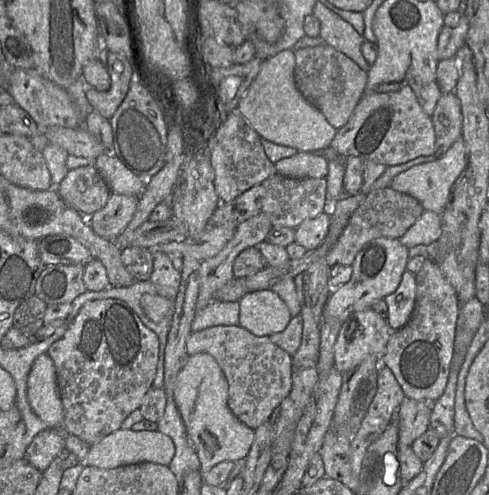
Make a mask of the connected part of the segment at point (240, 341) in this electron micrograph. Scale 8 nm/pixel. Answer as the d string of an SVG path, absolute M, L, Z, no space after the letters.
M240 325L214 326L192 332L186 340L189 356L209 353L217 361L228 382L227 404L233 415L256 430L269 419L292 388L292 357L268 336L255 336Z

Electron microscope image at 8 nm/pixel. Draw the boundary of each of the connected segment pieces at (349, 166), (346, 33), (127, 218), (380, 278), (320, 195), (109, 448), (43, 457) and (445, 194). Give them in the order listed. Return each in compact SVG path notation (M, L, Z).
M350 156L345 159L345 174L342 194L367 194L376 180L387 169L387 166L373 159Z
M319 1L315 3L312 15L320 21L319 36L310 38L305 35L291 50L295 52L302 48L330 45L368 72L369 64L362 54L363 36Z
M112 193L107 204L87 220L94 233L109 241L115 241L132 220L139 196Z
M377 238L368 242L358 252L352 267L350 280L339 288L333 288L322 312L322 320L328 323L340 323L357 311L371 308L378 301L393 293L400 284L409 259L408 248L396 238Z
M278 173L261 183L264 188L262 213L270 219L273 227L297 228L303 221L313 219L324 212L326 203L326 178L291 178Z
M119 429L93 445L82 463L102 469L114 469L141 462L152 462L168 466L174 455L175 446L172 439L162 432Z
M62 428L39 432L26 447L24 459L39 471L44 472L65 449L64 434L69 433L65 433Z
M461 137L441 158L433 162L414 166L401 173L392 180L389 187L413 196L422 204L425 210L441 214L450 199L452 187L460 177L464 167L465 145Z

